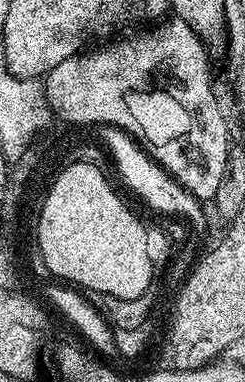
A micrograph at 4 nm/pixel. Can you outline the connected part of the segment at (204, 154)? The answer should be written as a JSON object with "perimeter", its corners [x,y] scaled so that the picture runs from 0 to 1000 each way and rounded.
{"perimeter":[[[706,42],[702,55],[686,52],[657,52],[633,71],[559,84],[571,86],[559,97],[510,94],[412,115],[371,134],[331,134],[306,149],[237,165],[237,175],[208,181],[176,204],[171,236],[216,298],[233,296],[253,314],[294,327],[469,327],[506,340],[731,484],[812,516],[820,529],[849,531],[878,518],[890,479],[906,479],[914,450],[931,442],[931,317],[898,288],[898,264],[849,204],[853,131],[776,71],[776,60],[722,42]]]}

